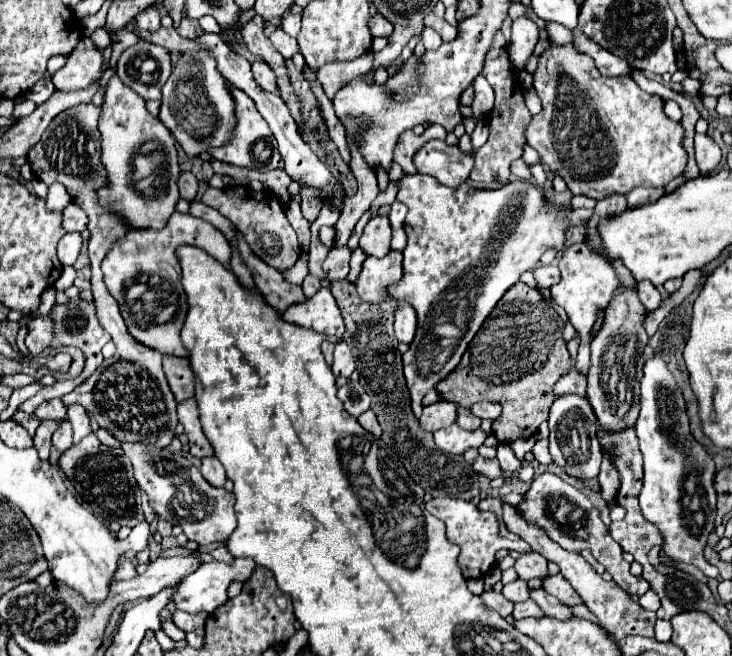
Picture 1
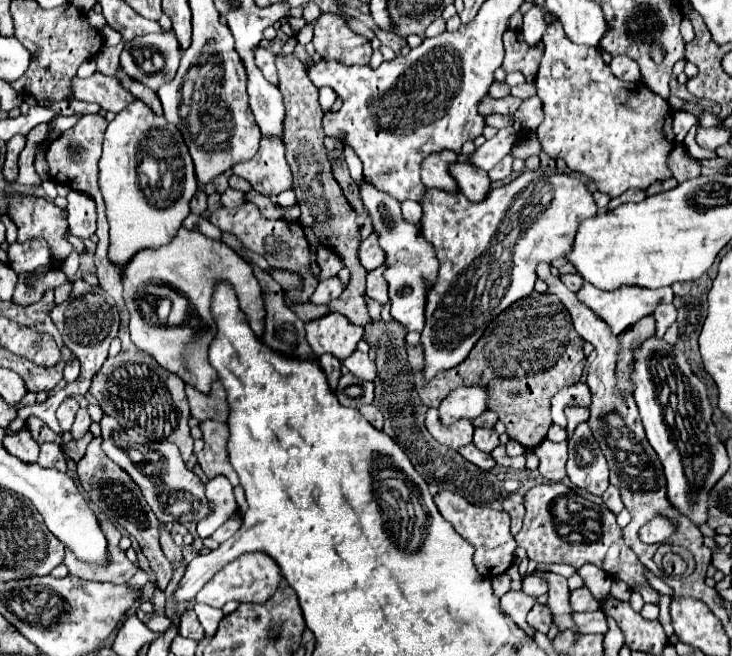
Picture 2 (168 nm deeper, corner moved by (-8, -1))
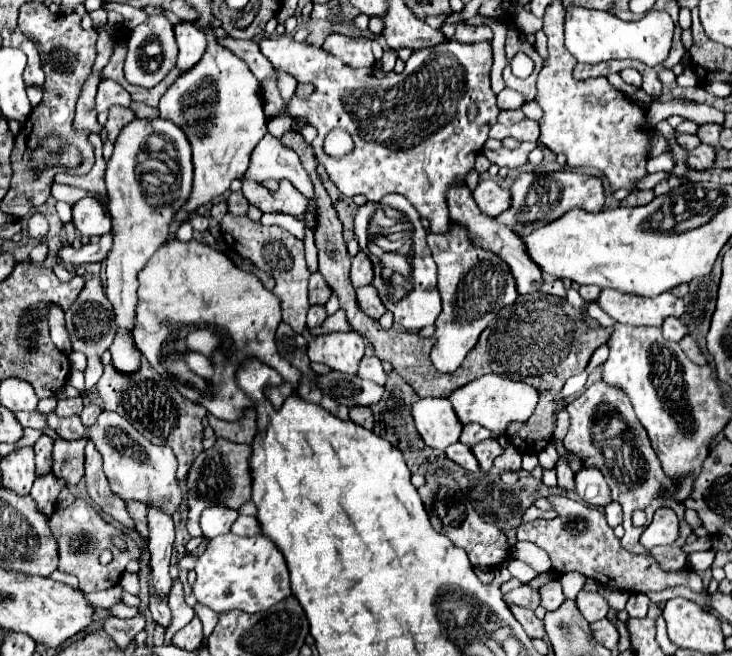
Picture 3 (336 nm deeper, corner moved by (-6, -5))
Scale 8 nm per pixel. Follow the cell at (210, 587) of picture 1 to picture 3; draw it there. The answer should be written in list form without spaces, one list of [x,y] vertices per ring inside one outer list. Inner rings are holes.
[[[223,534],[207,542],[205,552],[199,556],[195,566],[197,578],[193,584],[195,598],[215,612],[243,610],[243,612],[263,612],[283,598],[291,596],[289,572],[283,554],[277,546],[261,536],[235,536]]]

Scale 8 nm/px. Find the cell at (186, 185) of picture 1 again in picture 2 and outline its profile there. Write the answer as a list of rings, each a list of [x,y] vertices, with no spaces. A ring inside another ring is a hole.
[[[199,190],[191,200],[191,212],[193,214],[203,214],[205,210],[207,210],[207,194],[203,190]]]

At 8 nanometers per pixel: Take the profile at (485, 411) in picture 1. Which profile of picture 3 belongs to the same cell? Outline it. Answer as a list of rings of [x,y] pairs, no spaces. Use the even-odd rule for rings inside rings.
[[[465,424],[463,434],[461,434],[461,442],[471,448],[473,444],[477,444],[477,442],[481,442],[481,440],[487,440],[491,434],[493,434],[491,430],[485,430],[485,428],[479,426],[479,424]]]

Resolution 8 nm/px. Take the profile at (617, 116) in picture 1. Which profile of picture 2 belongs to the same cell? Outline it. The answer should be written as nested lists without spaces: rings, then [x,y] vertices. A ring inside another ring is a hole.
[[[557,20],[547,26],[543,44],[545,50],[535,78],[537,96],[545,110],[545,120],[537,128],[543,150],[551,158],[563,158],[573,172],[591,178],[597,190],[609,194],[611,198],[623,194],[629,188],[647,190],[649,184],[671,178],[673,174],[667,168],[667,156],[675,146],[671,106],[661,96],[653,94],[643,82],[625,82],[613,76],[609,66],[603,62],[601,52],[591,46],[573,44]]]

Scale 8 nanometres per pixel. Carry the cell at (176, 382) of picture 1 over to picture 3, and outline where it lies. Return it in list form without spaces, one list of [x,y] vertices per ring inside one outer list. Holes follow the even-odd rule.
[[[249,408],[243,410],[243,416],[239,420],[227,422],[227,420],[219,420],[213,414],[207,414],[209,426],[215,430],[217,438],[227,438],[231,442],[245,442],[251,444],[251,438],[255,436],[255,412]]]

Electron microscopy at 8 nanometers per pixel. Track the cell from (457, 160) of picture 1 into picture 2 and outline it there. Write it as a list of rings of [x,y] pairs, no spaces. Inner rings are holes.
[[[457,162],[455,166],[451,166],[451,174],[457,180],[461,194],[465,194],[473,202],[481,202],[481,198],[485,198],[485,194],[489,194],[491,190],[489,174],[477,166]]]

